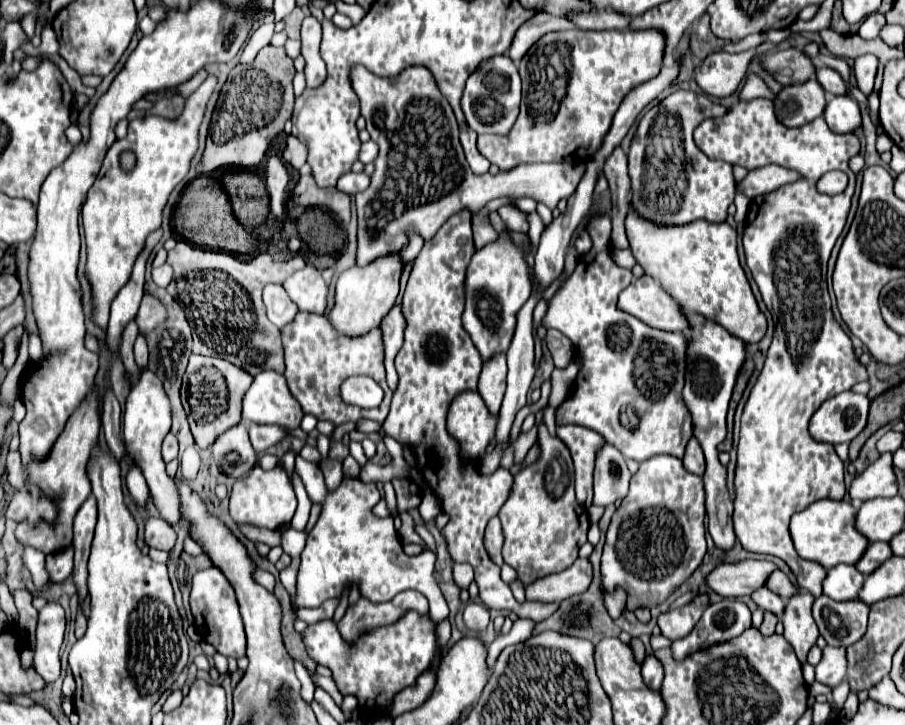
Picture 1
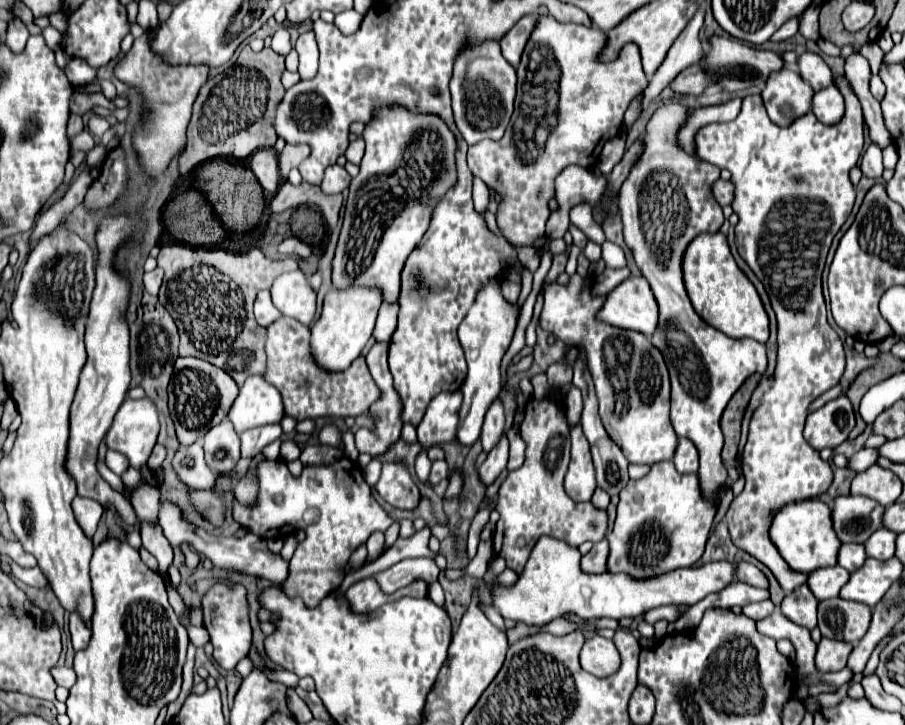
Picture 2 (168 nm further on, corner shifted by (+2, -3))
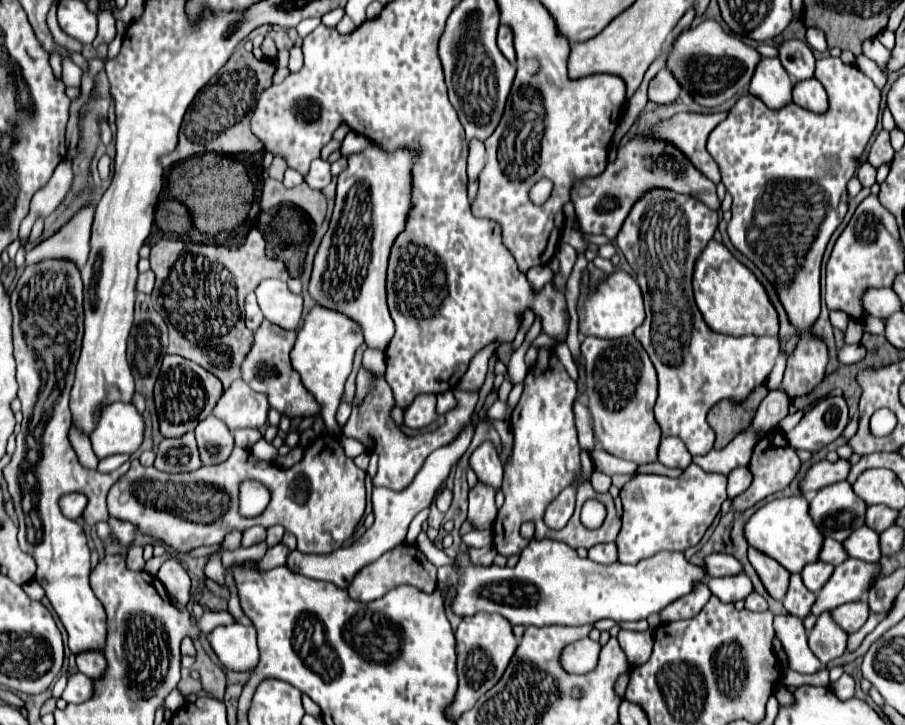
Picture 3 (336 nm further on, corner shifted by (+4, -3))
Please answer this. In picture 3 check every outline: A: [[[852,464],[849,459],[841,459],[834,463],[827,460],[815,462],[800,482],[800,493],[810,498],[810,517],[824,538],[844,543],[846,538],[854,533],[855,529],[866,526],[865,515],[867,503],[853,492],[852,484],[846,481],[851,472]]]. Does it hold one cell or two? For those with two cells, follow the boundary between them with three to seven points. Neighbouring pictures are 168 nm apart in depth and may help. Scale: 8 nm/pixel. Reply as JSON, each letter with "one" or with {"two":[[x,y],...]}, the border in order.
{"A":{"two":[[845,480],[838,480],[827,484],[809,497]]}}

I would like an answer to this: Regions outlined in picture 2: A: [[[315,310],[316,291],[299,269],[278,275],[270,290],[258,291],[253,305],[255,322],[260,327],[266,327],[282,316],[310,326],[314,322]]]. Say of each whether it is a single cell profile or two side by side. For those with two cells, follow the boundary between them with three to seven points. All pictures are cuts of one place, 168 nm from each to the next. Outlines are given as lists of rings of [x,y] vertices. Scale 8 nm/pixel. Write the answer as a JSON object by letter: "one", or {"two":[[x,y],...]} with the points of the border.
{"A":{"two":[[270,290],[271,303],[281,316]]}}

